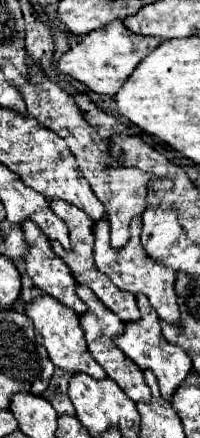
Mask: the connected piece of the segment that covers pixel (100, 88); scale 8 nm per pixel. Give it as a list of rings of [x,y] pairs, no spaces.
[[[112,21],[100,29],[94,29],[88,35],[82,35],[80,41],[70,47],[58,61],[58,69],[64,75],[70,75],[72,79],[84,83],[94,93],[100,95],[116,95],[116,91],[122,87],[122,83],[128,79],[128,75],[136,69],[136,65],[156,47],[160,45],[160,37],[142,37],[128,31],[122,21]]]

